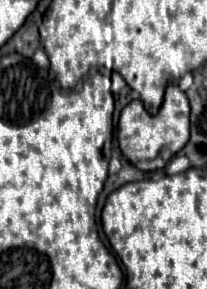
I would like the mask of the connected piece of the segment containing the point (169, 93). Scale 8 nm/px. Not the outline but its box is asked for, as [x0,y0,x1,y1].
[118,83,190,171]

